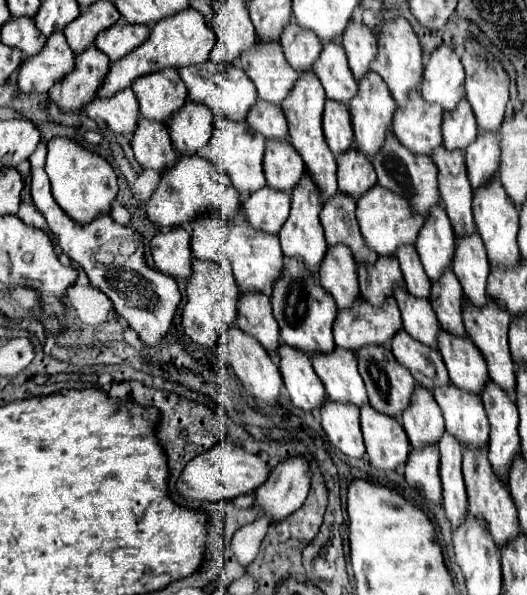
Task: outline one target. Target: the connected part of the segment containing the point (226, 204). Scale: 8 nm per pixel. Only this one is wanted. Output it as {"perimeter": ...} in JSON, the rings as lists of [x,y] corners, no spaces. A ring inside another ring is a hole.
{"perimeter":[[[180,154],[176,164],[160,174],[160,182],[146,202],[146,212],[148,218],[152,222],[158,222],[162,228],[182,226],[190,230],[190,220],[194,220],[200,212],[218,210],[226,218],[234,218],[238,206],[240,206],[240,194],[232,186],[232,180],[224,170],[216,168],[216,164],[212,164],[212,160],[204,156]]]}

